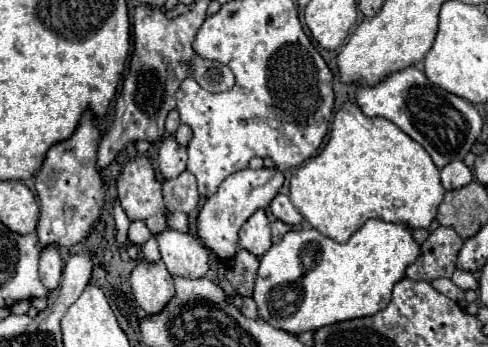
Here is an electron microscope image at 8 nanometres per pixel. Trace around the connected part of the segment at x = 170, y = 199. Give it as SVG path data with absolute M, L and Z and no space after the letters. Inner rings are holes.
M183 172L173 180L163 182L163 200L169 212L191 212L199 204L197 182L191 172Z

